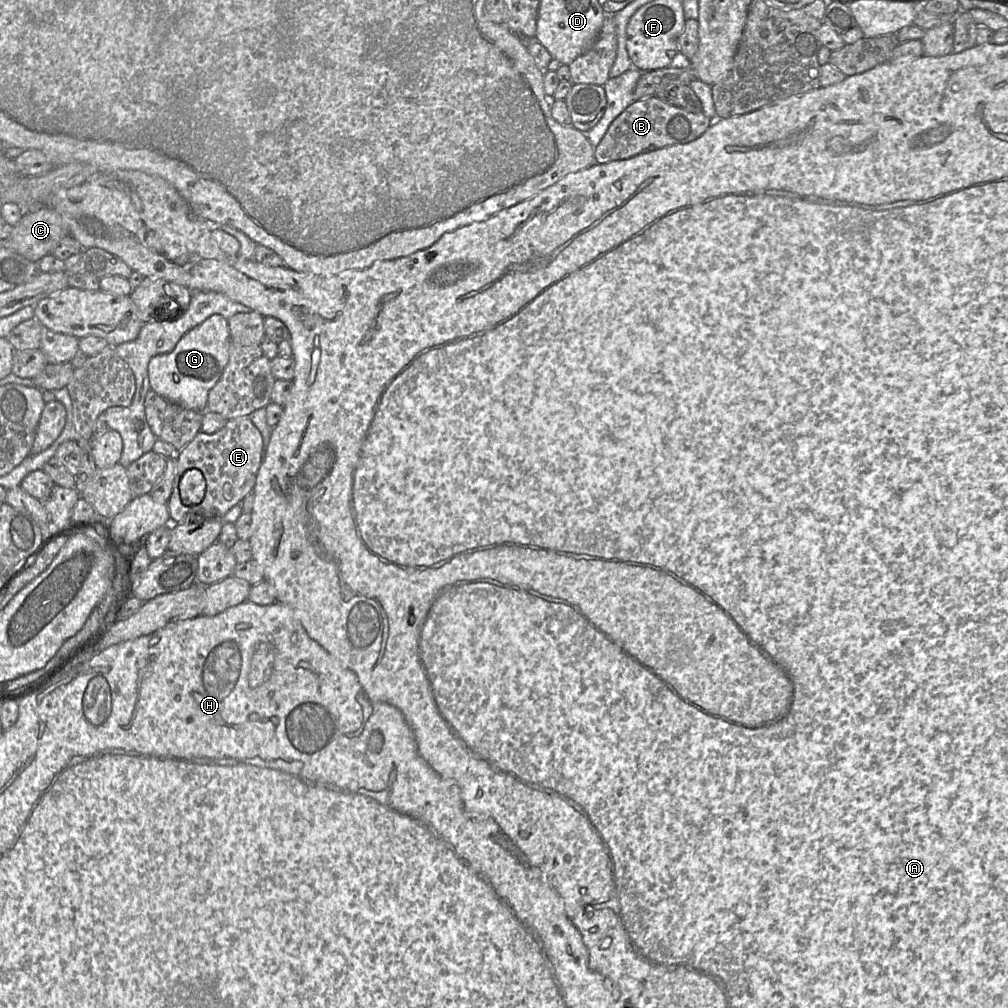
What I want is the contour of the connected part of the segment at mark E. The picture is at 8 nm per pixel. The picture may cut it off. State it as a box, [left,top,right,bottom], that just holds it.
[167,416,262,524]

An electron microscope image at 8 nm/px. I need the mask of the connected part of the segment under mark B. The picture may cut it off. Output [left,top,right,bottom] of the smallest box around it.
[595,96,713,163]

